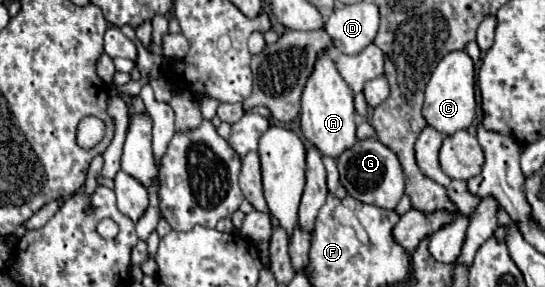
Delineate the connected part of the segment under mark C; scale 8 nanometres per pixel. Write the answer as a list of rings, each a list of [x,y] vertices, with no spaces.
[[[466,51],[448,53],[434,69],[426,91],[422,115],[430,127],[442,135],[454,135],[460,129],[468,129],[476,117],[476,95],[474,95],[474,63]]]

